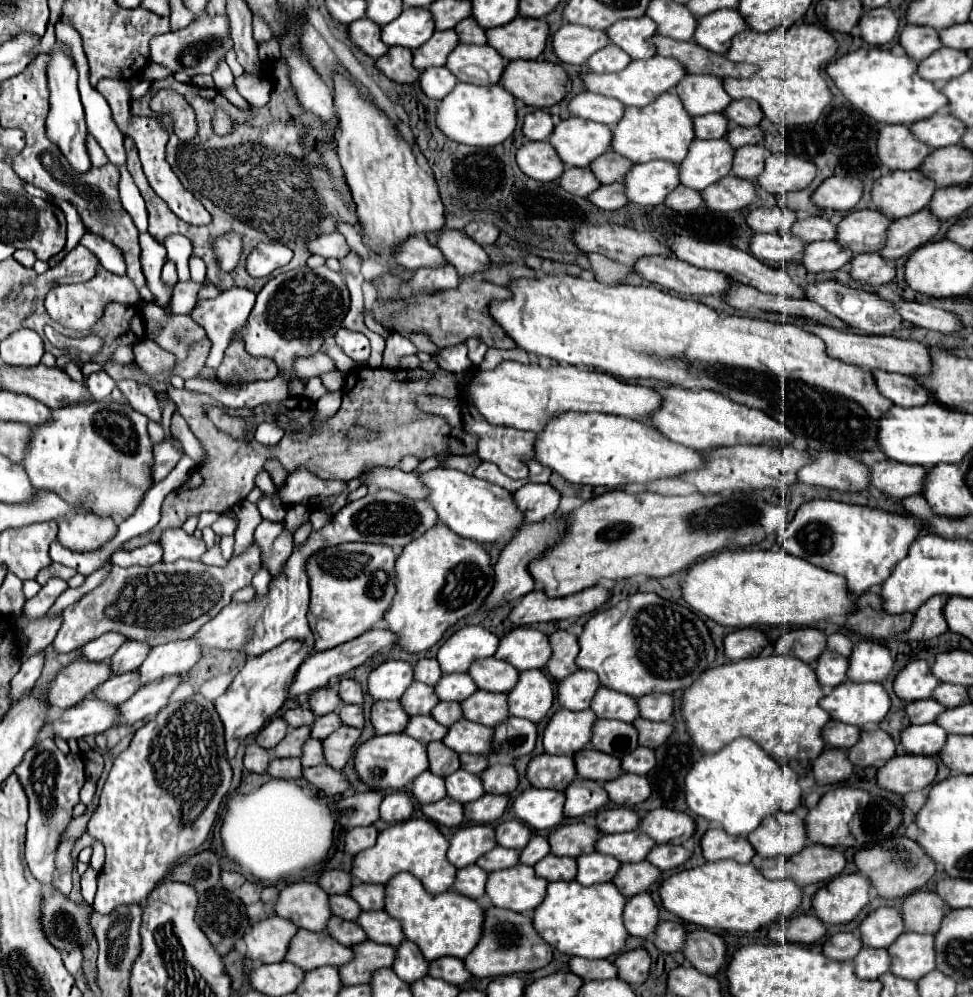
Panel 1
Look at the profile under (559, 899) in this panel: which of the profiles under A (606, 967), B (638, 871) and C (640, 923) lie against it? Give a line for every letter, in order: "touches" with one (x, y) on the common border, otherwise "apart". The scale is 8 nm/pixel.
A: touches (592, 958)
B: touches (619, 890)
C: touches (623, 919)

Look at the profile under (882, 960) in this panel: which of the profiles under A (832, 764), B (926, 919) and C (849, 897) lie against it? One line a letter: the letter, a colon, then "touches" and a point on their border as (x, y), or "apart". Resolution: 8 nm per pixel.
A: apart
B: apart
C: apart

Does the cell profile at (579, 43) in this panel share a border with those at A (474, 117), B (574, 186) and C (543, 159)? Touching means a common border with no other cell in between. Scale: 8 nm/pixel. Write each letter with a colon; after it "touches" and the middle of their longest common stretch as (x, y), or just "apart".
A: apart
B: apart
C: apart

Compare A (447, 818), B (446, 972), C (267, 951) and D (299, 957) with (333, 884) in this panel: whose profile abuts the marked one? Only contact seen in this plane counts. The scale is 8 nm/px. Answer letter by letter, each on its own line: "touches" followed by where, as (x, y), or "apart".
A: apart
B: apart
C: apart
D: apart

